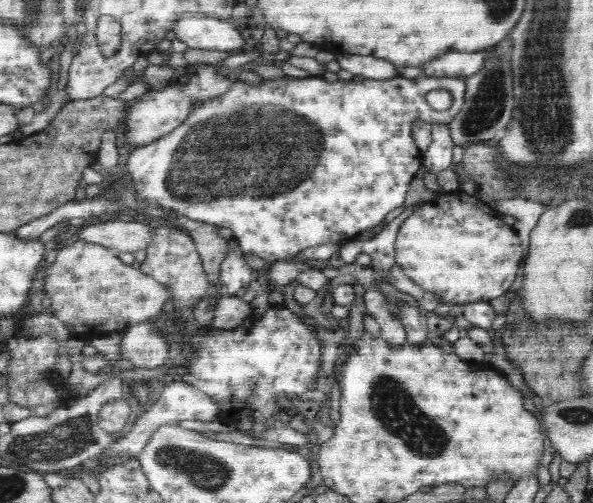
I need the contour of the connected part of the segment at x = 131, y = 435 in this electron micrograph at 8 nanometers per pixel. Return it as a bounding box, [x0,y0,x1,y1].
[101,380,219,457]

